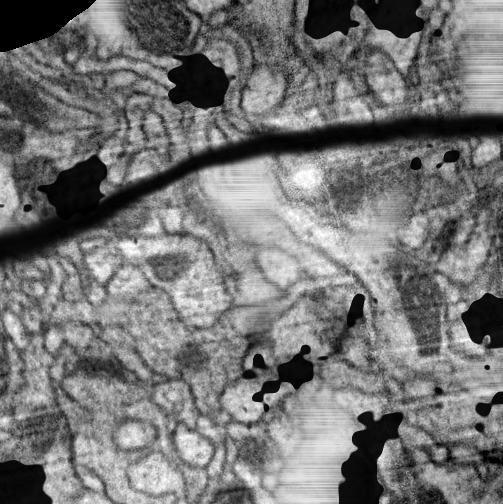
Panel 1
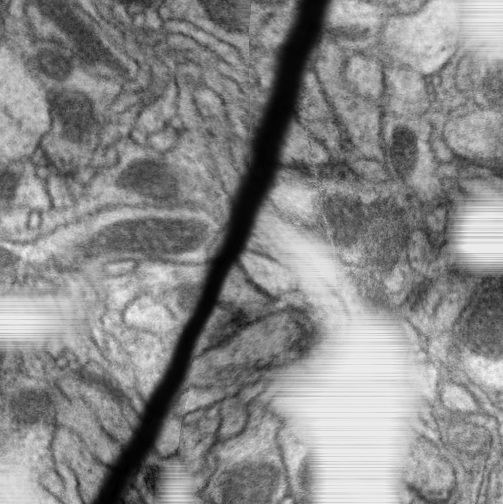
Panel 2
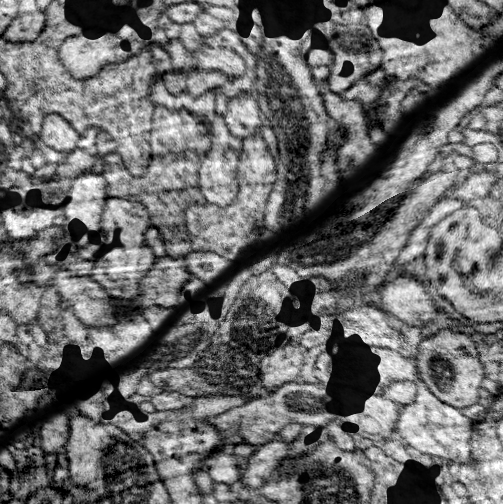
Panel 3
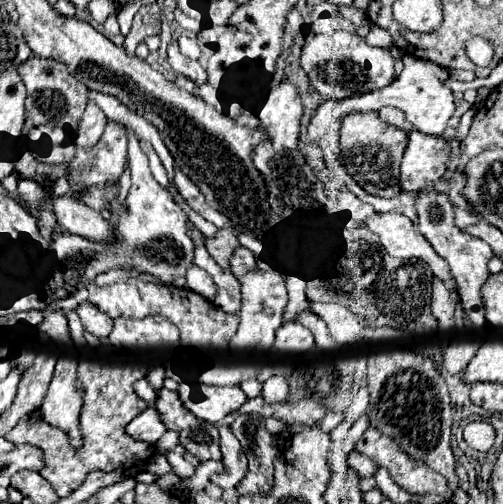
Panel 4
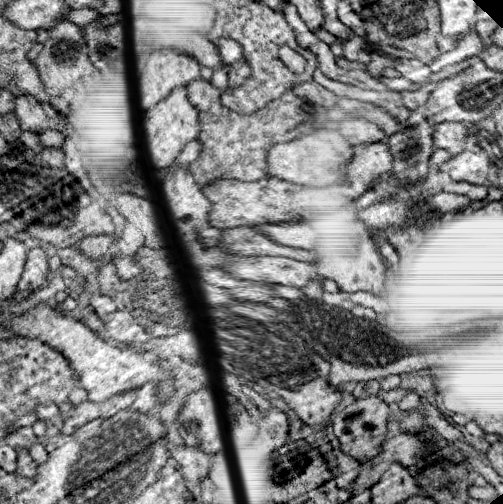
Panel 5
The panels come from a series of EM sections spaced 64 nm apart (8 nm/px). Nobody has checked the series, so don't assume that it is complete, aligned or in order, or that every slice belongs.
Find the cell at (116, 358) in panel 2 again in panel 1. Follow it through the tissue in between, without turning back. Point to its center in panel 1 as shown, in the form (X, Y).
(119, 337)

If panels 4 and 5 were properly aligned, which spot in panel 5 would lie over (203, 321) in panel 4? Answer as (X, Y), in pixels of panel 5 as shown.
(269, 209)

